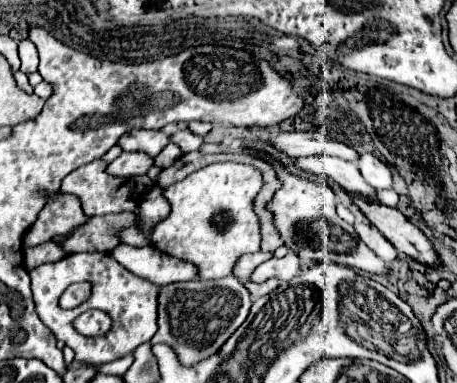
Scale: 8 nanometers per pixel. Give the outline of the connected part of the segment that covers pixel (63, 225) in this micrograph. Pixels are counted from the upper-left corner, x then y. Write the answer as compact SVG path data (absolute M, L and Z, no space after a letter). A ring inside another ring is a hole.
M59 193L39 213L35 225L31 225L31 229L27 229L27 233L23 235L23 243L41 245L43 241L51 239L53 235L73 231L75 227L87 223L87 219L89 217L83 213L77 197L73 197L69 193Z

